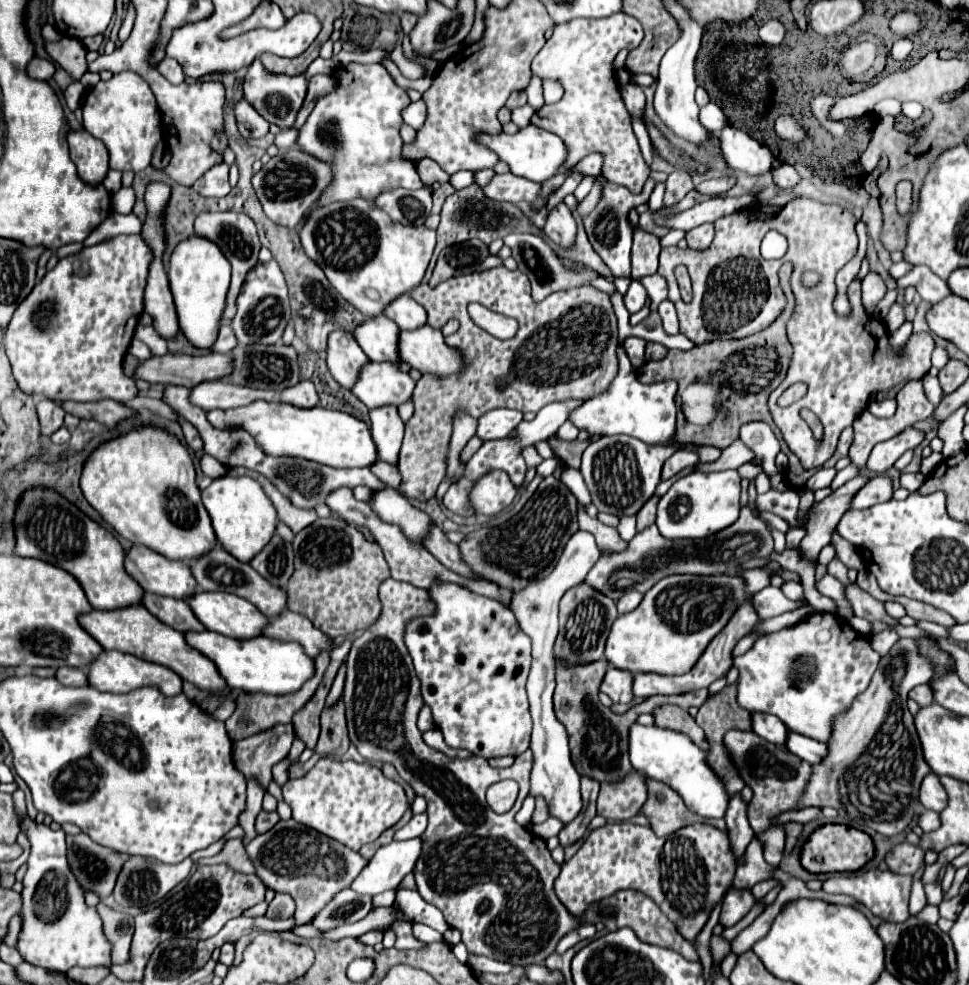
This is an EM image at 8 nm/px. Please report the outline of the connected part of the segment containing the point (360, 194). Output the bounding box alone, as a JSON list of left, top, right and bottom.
[296,62,422,210]

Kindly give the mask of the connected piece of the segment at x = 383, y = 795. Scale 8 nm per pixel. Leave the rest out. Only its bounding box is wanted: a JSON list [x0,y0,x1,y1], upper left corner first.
[282,758,410,852]

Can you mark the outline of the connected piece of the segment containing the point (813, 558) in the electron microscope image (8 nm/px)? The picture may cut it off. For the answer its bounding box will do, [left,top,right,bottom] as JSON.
[798,476,868,562]

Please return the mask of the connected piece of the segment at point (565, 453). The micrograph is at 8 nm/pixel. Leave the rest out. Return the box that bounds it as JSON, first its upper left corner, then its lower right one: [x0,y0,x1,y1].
[550,440,592,468]

